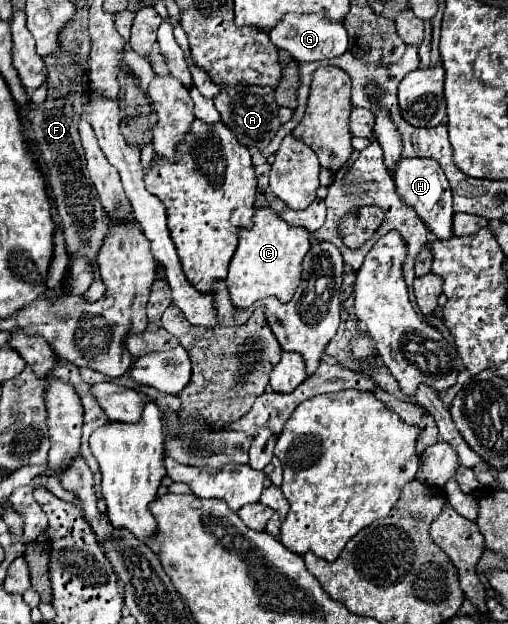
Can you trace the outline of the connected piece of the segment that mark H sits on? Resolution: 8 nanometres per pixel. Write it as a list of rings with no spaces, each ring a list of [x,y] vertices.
[[[411,157],[411,159],[399,159],[393,169],[393,183],[395,193],[399,199],[415,209],[419,219],[425,223],[425,227],[437,235],[437,239],[445,241],[453,237],[453,199],[451,199],[451,187],[447,183],[447,177],[437,161],[427,157]]]

